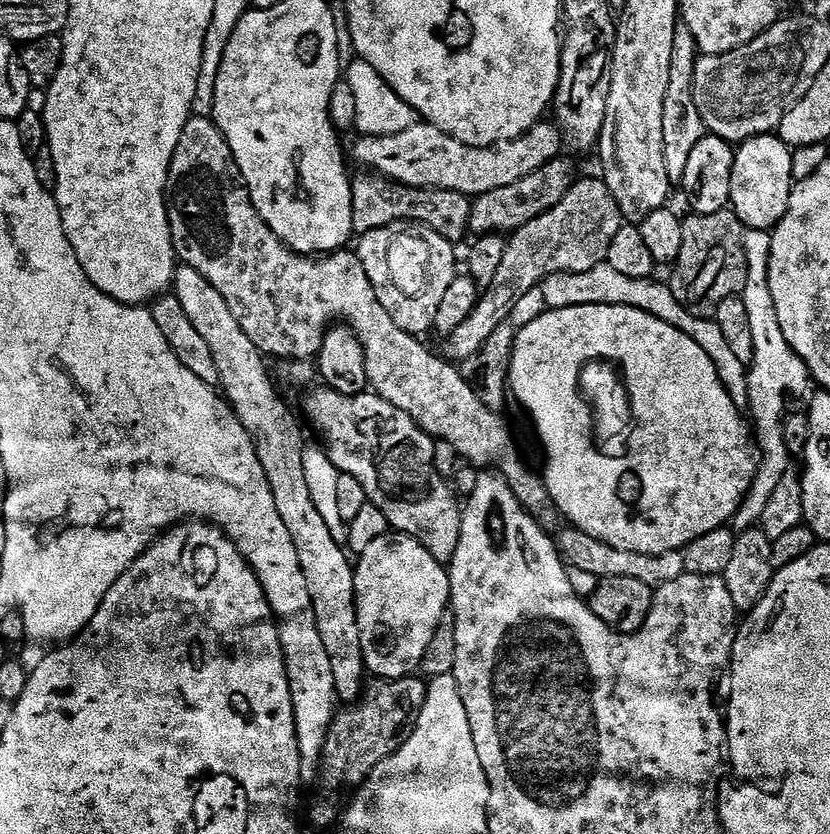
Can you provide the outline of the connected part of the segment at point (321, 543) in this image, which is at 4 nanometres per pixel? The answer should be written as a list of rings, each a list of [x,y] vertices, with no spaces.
[[[187,266],[177,267],[174,294],[178,302],[182,302],[182,310],[186,310],[198,334],[206,338],[210,354],[214,354],[222,395],[231,404],[232,412],[240,419],[242,426],[246,426],[252,435],[258,462],[262,462],[262,470],[266,470],[266,478],[274,494],[274,506],[278,506],[278,518],[282,518],[286,530],[290,530],[290,538],[294,538],[294,550],[298,550],[298,562],[302,562],[302,574],[306,574],[306,590],[310,590],[318,634],[322,634],[322,646],[326,646],[326,654],[330,654],[336,696],[344,699],[344,702],[355,702],[366,688],[366,669],[356,613],[356,573],[345,545],[334,542],[330,526],[326,526],[322,514],[318,514],[314,498],[310,498],[306,470],[302,470],[306,441],[300,433],[301,421],[298,416],[296,421],[295,414],[280,397],[264,365],[264,353],[254,346],[254,342],[250,342],[250,338],[246,338],[246,330],[242,330],[242,326],[238,326],[238,318],[230,314],[226,298],[222,298],[222,294],[218,294],[218,290],[214,290],[214,286],[210,286],[210,282],[198,274],[198,270]]]

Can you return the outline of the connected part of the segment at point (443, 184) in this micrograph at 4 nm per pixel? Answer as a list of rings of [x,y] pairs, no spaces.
[[[417,122],[410,126],[410,130],[402,130],[402,134],[360,136],[357,141],[350,148],[350,156],[361,164],[361,169],[380,173],[386,179],[407,187],[441,188],[471,198],[490,194],[490,190],[502,190],[502,186],[514,186],[514,182],[522,182],[522,178],[537,172],[546,166],[546,162],[557,159],[565,147],[559,127],[552,122],[535,124],[516,140],[498,144],[494,148],[466,146],[427,122]]]

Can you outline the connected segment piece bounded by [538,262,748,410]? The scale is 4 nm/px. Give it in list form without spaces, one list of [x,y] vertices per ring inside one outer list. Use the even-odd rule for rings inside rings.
[[[605,262],[594,266],[588,272],[550,274],[540,283],[538,296],[544,299],[543,307],[548,310],[569,308],[570,306],[590,306],[591,304],[613,304],[614,306],[637,308],[643,312],[649,312],[650,315],[656,316],[660,320],[665,320],[666,323],[672,324],[690,338],[694,338],[694,342],[698,342],[698,346],[702,346],[702,350],[708,352],[709,358],[720,369],[720,378],[724,381],[730,398],[742,410],[747,409],[748,382],[745,379],[746,366],[742,362],[738,362],[738,358],[734,358],[730,346],[726,346],[726,338],[722,338],[720,332],[713,331],[707,319],[690,315],[674,298],[671,287],[664,285],[663,288],[662,285],[655,284],[654,281],[655,279],[652,278],[646,280],[626,278],[626,274],[621,274],[619,270],[614,270],[614,266],[610,266]]]

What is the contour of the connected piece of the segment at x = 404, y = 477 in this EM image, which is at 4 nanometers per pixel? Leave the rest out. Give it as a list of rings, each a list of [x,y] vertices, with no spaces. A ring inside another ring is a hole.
[[[327,386],[319,387],[313,387],[313,392],[305,398],[303,419],[308,419],[324,435],[322,444],[330,462],[334,462],[340,473],[350,474],[362,482],[362,490],[366,490],[368,502],[386,514],[389,525],[395,531],[414,537],[438,563],[451,565],[454,550],[458,550],[462,504],[453,485],[436,468],[436,441],[427,436],[406,413],[398,410],[398,406],[386,402],[381,396],[347,396]]]

